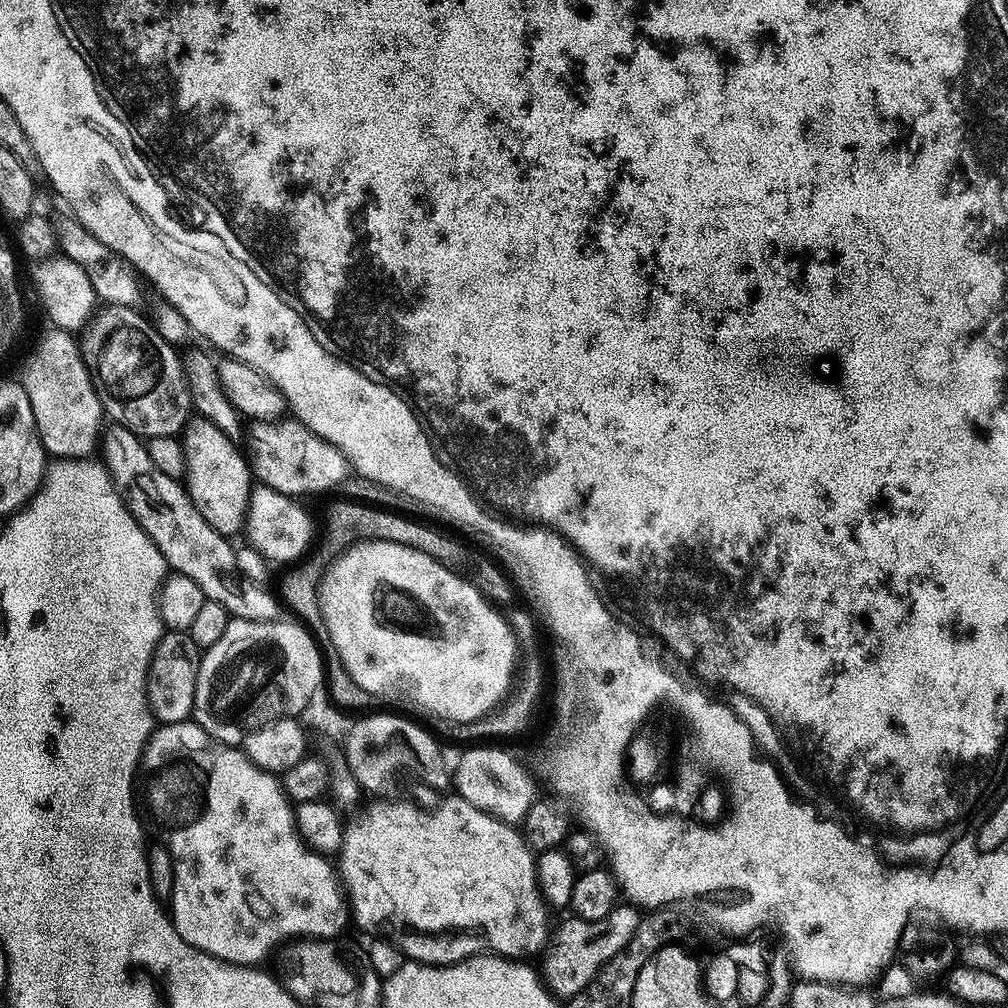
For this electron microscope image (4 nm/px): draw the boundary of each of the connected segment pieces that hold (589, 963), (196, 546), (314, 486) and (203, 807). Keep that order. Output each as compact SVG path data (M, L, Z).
M620 902L610 910L610 914L606 914L606 918L571 919L562 921L557 932L555 929L550 945L542 956L542 979L547 984L549 992L557 998L571 998L583 991L599 975L604 964L628 946L638 930L642 912L631 903Z
M119 426L111 429L112 437L108 440L108 460L106 467L109 476L112 477L113 484L120 497L124 499L124 504L130 510L130 514L146 530L146 534L158 546L158 550L163 554L165 562L173 573L191 578L197 583L198 590L202 590L205 600L218 602L228 611L229 617L238 620L249 620L250 622L274 622L281 619L282 601L275 591L267 592L264 586L252 580L248 580L240 573L236 566L236 548L229 537L218 534L202 514L194 506L194 502L188 497L187 487L181 481L170 478L170 474L162 474L154 462L150 462L148 445L139 436L135 436L128 428Z
M295 418L257 420L251 425L250 467L263 487L273 488L293 498L316 496L336 488L350 473L350 461L340 449L316 436Z
M183 720L177 724L160 724L152 733L148 740L148 745L144 747L144 758L142 761L143 771L148 771L148 804L152 807L152 812L169 828L172 833L166 839L166 847L172 853L174 861L174 878L172 879L172 894L170 897L170 915L172 924L190 942L190 946L198 946L206 954L214 958L224 960L228 964L247 964L249 966L263 965L263 960L279 946L283 940L291 941L293 938L307 938L309 940L330 940L339 937L339 932L347 924L350 924L350 905L346 899L345 889L342 887L342 880L338 875L327 855L317 852L311 848L307 841L301 836L296 828L296 818L294 815L294 804L284 786L281 777L277 773L269 772L267 768L256 768L256 796L251 796L248 791L252 784L248 781L248 768L250 761L239 747L231 744L223 744L220 740L215 740L211 731L201 727L195 722Z

